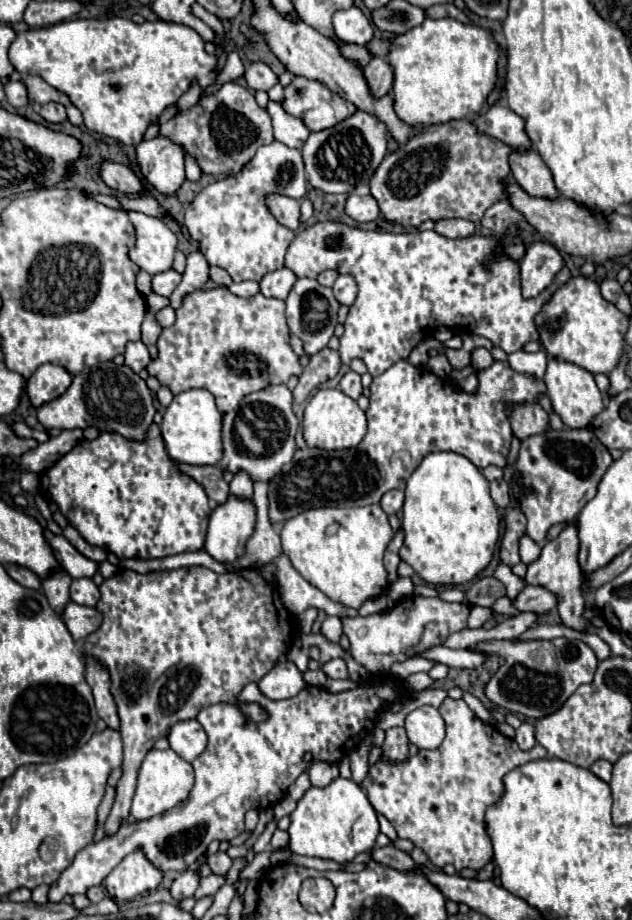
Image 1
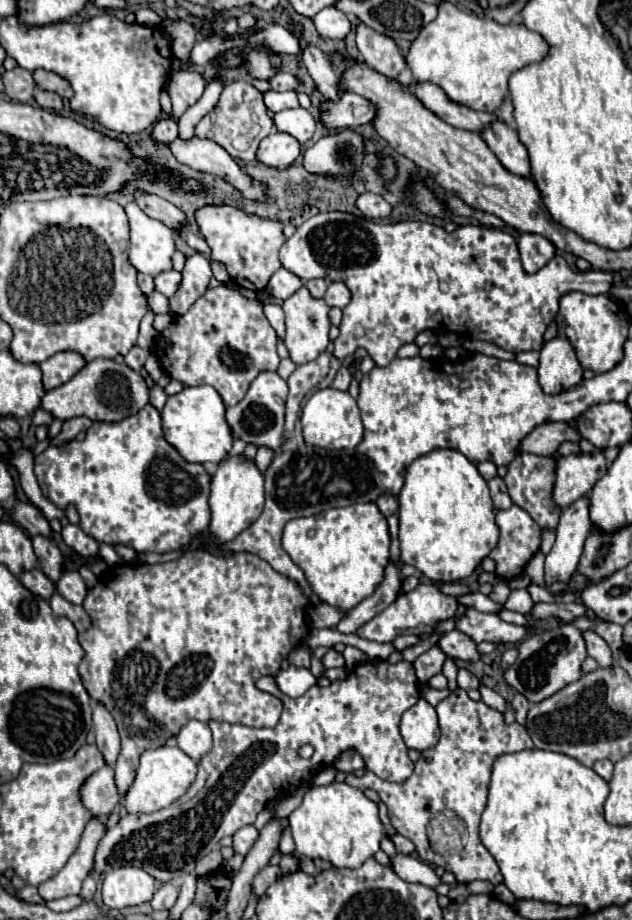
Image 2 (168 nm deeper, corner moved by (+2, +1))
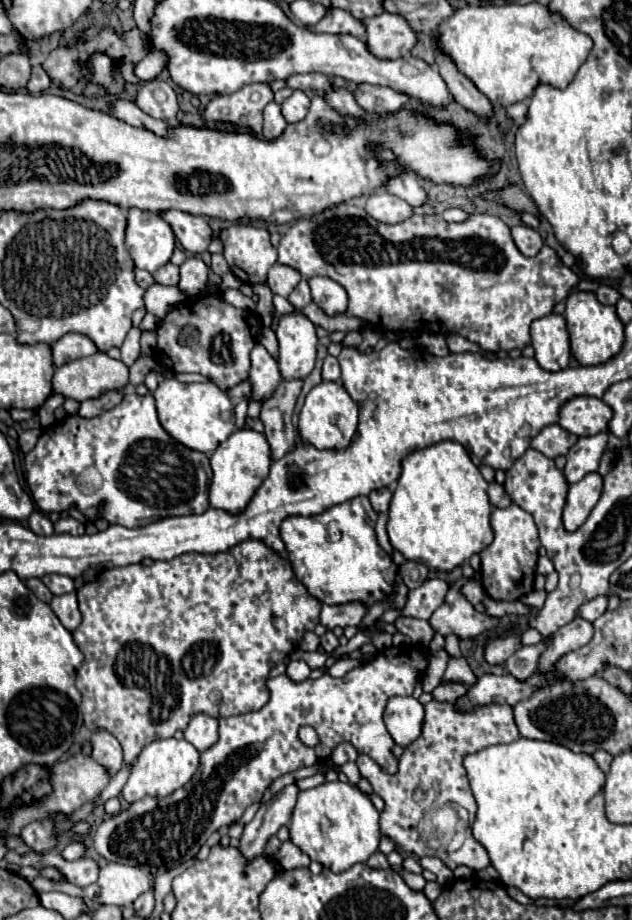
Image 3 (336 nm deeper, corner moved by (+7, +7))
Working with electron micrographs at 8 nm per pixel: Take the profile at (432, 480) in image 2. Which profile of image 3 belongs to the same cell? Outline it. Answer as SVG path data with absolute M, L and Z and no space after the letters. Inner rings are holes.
M443 440L441 444L411 452L401 462L401 468L389 506L387 534L391 546L407 560L449 572L491 544L489 484L461 444Z

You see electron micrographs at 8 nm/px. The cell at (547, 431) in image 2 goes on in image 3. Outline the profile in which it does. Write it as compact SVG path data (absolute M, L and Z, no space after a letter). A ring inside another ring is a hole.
M551 424L547 428L543 428L537 436L533 436L531 446L539 452L543 452L545 456L549 456L551 460L555 460L557 456L565 456L567 450L577 442L577 436L563 430L559 424Z

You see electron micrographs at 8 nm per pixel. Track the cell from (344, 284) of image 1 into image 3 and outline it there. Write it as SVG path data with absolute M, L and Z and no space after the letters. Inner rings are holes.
M313 276L307 280L311 288L313 302L321 308L327 316L337 316L347 312L347 292L341 284L327 276Z

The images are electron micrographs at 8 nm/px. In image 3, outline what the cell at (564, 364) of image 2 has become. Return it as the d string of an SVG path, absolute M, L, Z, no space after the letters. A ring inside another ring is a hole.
M551 312L549 316L533 320L531 340L535 348L535 358L541 368L557 372L569 364L571 358L569 332L565 326L565 318L561 314Z

